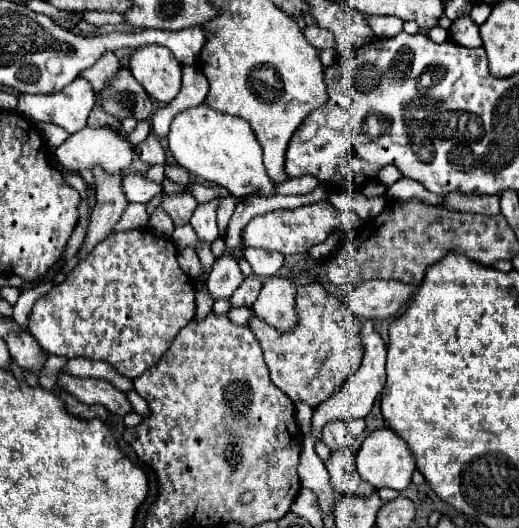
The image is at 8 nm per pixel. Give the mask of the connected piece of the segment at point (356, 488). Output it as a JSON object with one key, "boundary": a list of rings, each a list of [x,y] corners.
{"boundary":[[[351,448],[333,452],[325,466],[329,470],[331,486],[337,494],[337,498],[343,498],[349,494],[369,496],[373,492],[373,486],[369,486],[365,480],[361,480],[359,472],[355,468],[355,452]]]}

